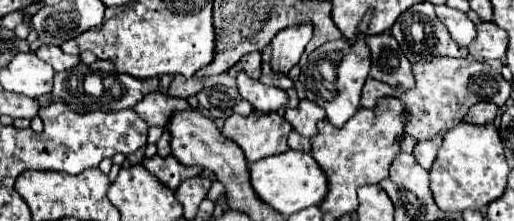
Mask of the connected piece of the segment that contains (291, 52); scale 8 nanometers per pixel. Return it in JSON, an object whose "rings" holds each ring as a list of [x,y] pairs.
{"rings":[[[295,26],[281,30],[271,40],[273,56],[271,56],[271,68],[277,74],[287,74],[305,52],[305,44],[311,40],[313,30],[311,26]]]}

